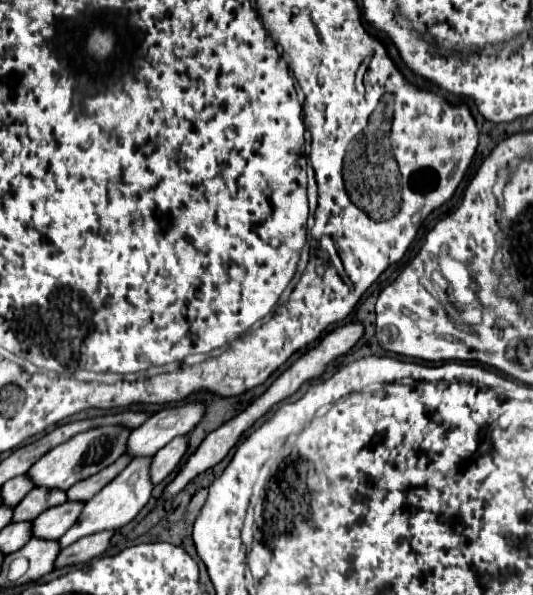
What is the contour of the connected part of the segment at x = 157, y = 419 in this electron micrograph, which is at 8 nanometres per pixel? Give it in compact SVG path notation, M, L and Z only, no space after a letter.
M184 402L180 406L170 406L156 412L142 426L134 428L128 442L128 454L154 456L162 446L180 434L188 434L206 414L204 402Z

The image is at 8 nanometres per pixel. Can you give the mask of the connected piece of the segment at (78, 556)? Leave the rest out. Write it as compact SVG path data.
M104 530L104 532L98 532L98 534L84 536L78 542L66 546L60 552L58 560L56 560L56 568L70 566L70 564L78 564L78 562L88 562L92 558L102 556L104 550L108 548L108 542L110 542L112 534L114 534L112 530Z

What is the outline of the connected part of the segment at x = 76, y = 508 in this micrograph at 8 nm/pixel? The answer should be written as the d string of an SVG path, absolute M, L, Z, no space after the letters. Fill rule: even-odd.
M64 502L52 510L44 510L36 520L32 520L32 536L44 540L58 540L66 534L72 524L78 520L84 502Z

